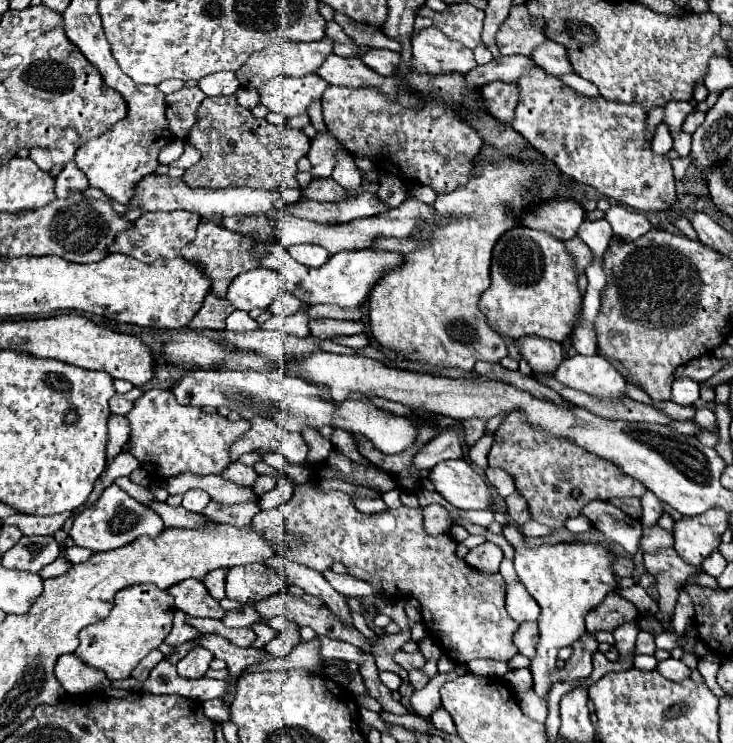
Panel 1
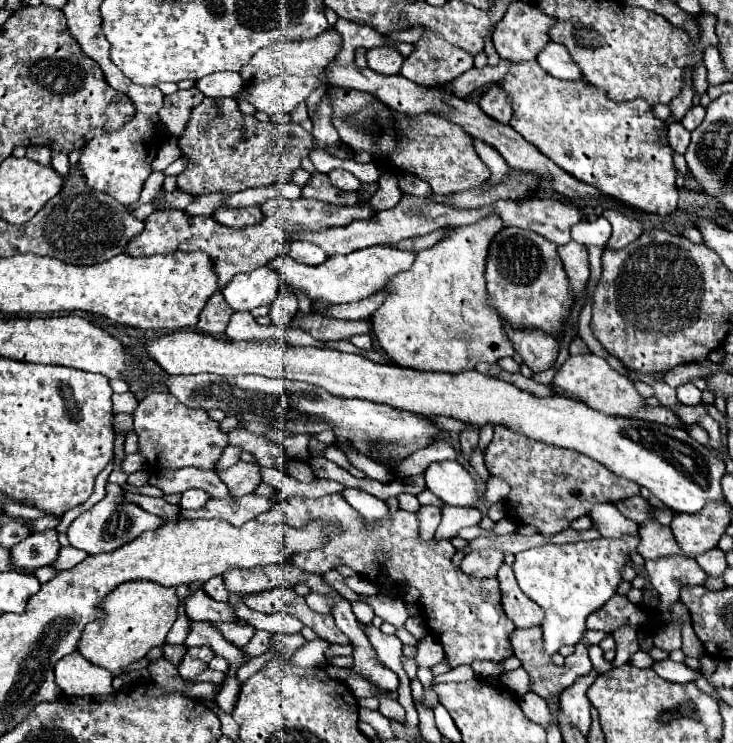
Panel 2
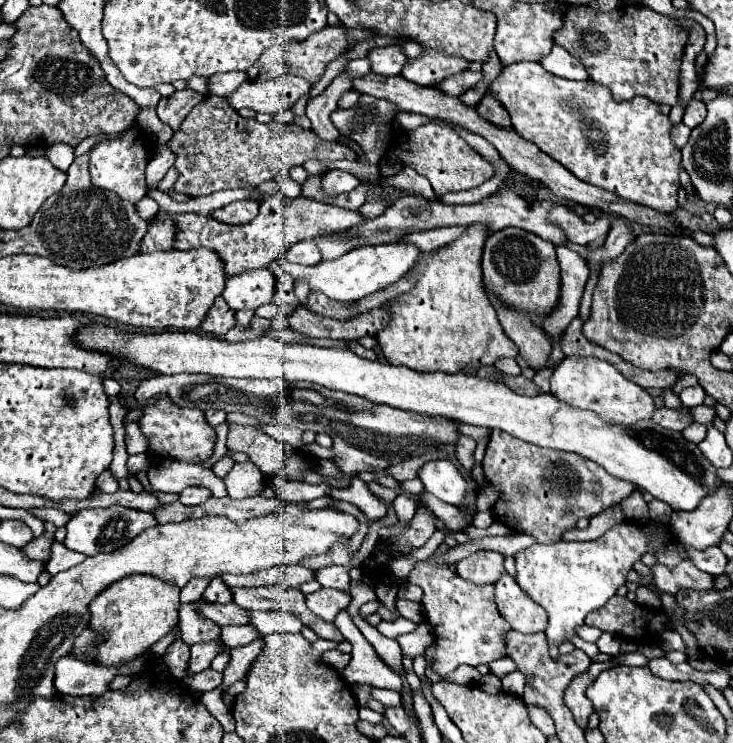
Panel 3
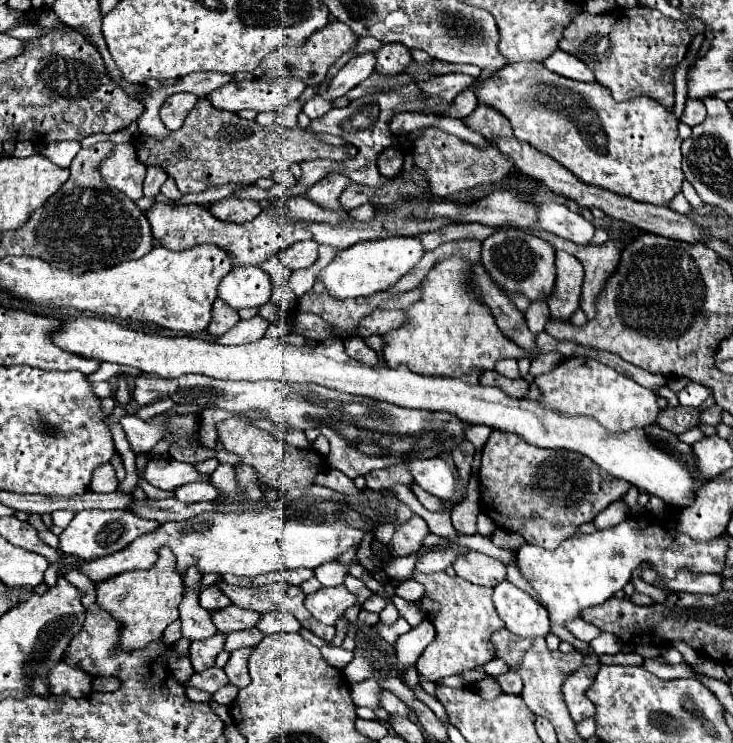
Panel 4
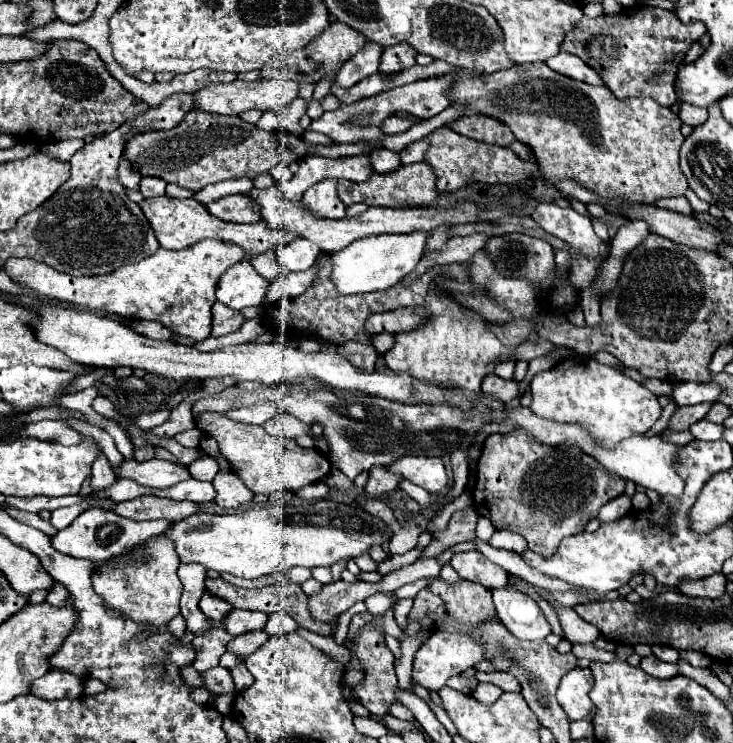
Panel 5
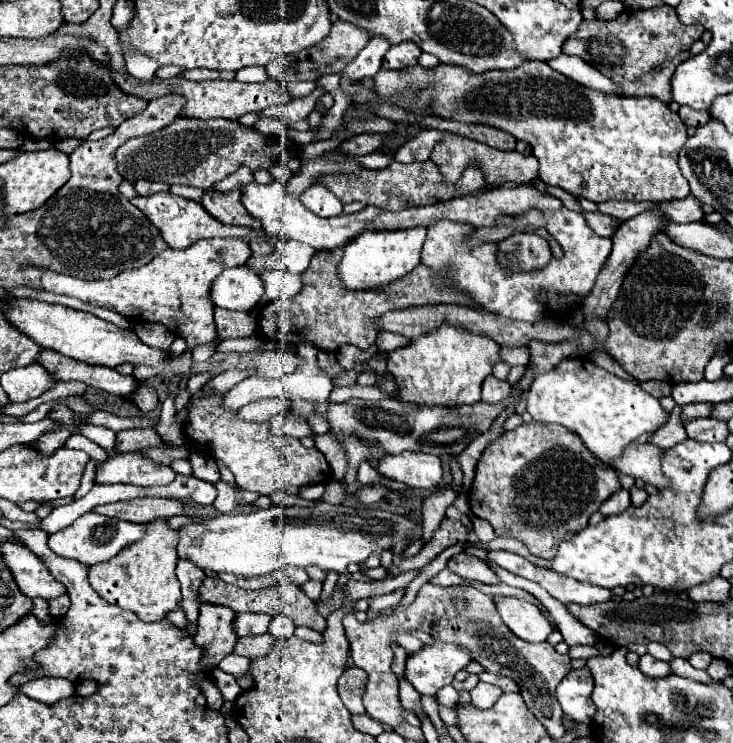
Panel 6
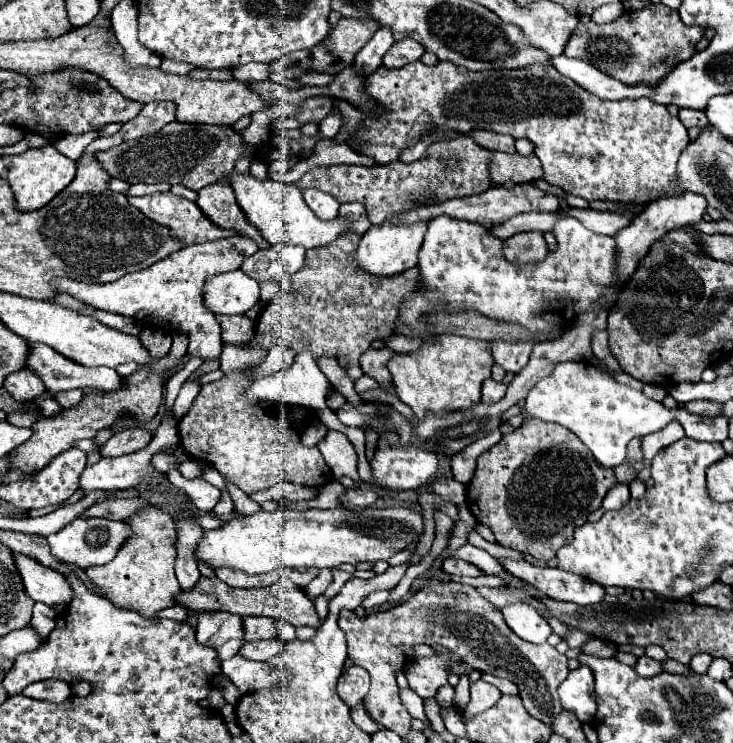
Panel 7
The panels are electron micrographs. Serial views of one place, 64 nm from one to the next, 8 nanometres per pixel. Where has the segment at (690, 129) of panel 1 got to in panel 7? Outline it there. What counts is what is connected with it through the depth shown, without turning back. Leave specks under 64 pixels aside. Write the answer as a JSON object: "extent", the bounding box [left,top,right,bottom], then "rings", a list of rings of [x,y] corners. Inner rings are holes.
{"extent":[678,108,708,128],"rings":[[[682,108],[678,118],[682,120],[682,124],[686,128],[692,128],[692,126],[700,126],[700,128],[706,128],[708,126],[708,118],[704,116],[704,112],[700,110],[688,110],[688,108]]]}

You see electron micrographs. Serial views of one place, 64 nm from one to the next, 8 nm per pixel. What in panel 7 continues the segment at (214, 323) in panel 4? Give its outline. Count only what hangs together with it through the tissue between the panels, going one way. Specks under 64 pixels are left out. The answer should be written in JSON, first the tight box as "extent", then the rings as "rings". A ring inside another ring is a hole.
{"extent":[216,316,254,344],"rings":[[[216,316],[222,328],[222,340],[226,344],[250,342],[254,336],[254,320],[248,316]]]}

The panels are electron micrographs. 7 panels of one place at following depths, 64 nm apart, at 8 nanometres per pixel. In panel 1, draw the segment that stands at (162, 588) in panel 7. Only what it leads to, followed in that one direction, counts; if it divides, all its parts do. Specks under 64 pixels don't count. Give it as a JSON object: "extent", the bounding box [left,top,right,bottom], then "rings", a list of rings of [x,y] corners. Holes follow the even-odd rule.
{"extent":[74,584,174,680],"rings":[[[136,584],[124,588],[116,594],[110,616],[92,626],[86,626],[80,632],[80,646],[74,654],[80,656],[88,666],[100,668],[108,676],[108,680],[128,678],[138,662],[154,648],[158,648],[170,634],[174,618],[172,610],[174,598],[152,584]]]}

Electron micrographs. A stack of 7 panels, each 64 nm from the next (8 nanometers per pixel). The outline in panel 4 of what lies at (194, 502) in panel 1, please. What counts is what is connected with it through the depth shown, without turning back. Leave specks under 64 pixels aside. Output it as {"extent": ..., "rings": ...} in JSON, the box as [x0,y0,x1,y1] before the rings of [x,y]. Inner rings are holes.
{"extent":[176,482,216,502],"rings":[[[194,482],[194,484],[184,484],[176,492],[176,498],[180,502],[204,502],[204,500],[214,500],[216,488],[208,482]]]}

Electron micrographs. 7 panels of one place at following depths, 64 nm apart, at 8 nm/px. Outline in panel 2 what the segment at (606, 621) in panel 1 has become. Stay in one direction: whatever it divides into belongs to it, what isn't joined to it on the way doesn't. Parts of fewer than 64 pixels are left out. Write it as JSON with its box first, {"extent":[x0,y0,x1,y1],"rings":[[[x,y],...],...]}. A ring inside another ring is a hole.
{"extent":[586,594,640,634],"rings":[[[614,594],[604,604],[604,608],[598,608],[586,620],[588,630],[602,630],[602,632],[608,632],[608,634],[612,634],[622,624],[630,624],[634,628],[640,628],[638,606],[628,602],[628,598],[620,596],[620,594]]]}

